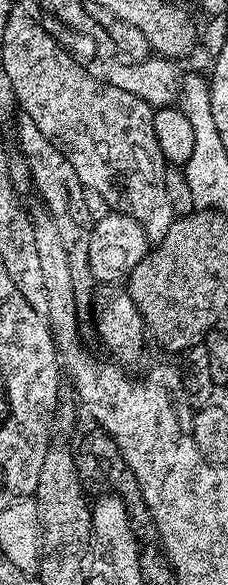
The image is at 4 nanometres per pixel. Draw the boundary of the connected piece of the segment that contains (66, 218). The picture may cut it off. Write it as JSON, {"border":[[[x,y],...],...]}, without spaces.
{"border":[[[19,112],[18,117],[18,147],[22,151],[24,163],[28,168],[32,185],[38,188],[42,201],[46,204],[49,220],[54,222],[56,235],[60,235],[60,244],[68,251],[68,267],[72,270],[72,287],[76,287],[76,307],[79,318],[91,316],[91,305],[96,282],[92,275],[92,267],[88,267],[88,246],[92,243],[94,220],[88,215],[88,203],[84,203],[86,186],[80,183],[80,175],[76,175],[76,167],[68,163],[68,159],[53,145],[36,127],[32,115]]]}

